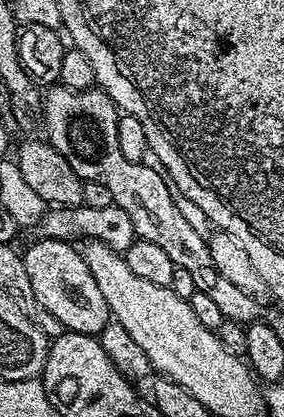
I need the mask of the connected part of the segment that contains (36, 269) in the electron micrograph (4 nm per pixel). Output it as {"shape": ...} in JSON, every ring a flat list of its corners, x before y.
{"shape":[[42,237,35,241,28,251,23,251,22,257,26,276,30,276,30,288,34,288,36,306,56,317,65,331,99,336,102,328,108,326,110,315,98,283,90,276,90,268,86,268,83,253,71,242]]}

